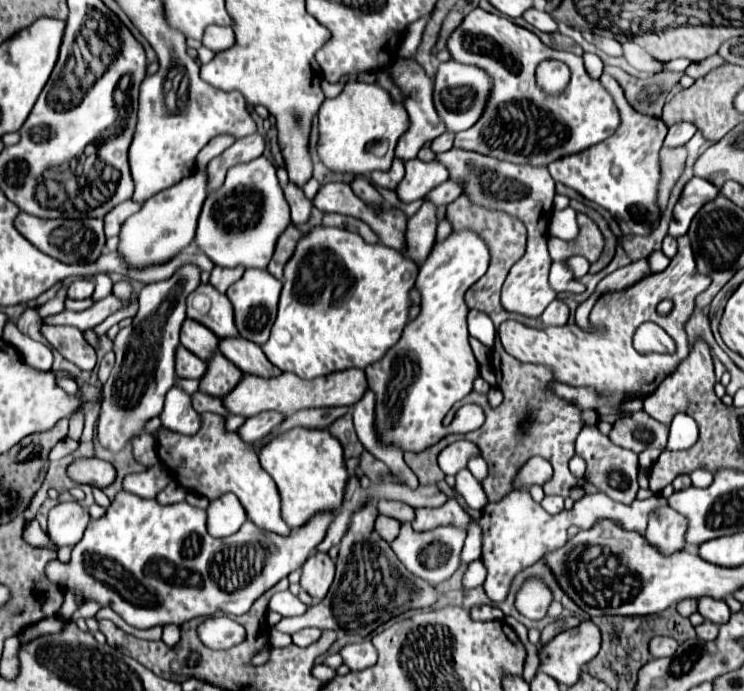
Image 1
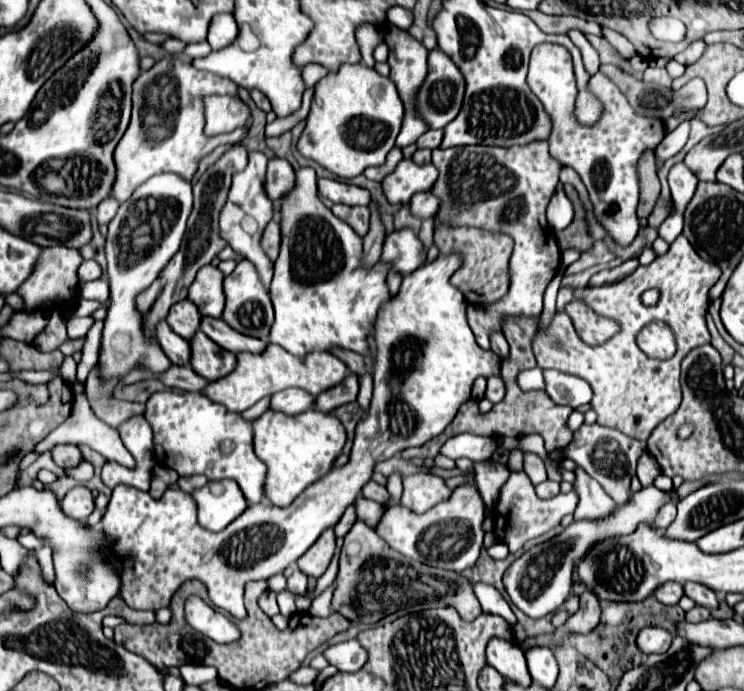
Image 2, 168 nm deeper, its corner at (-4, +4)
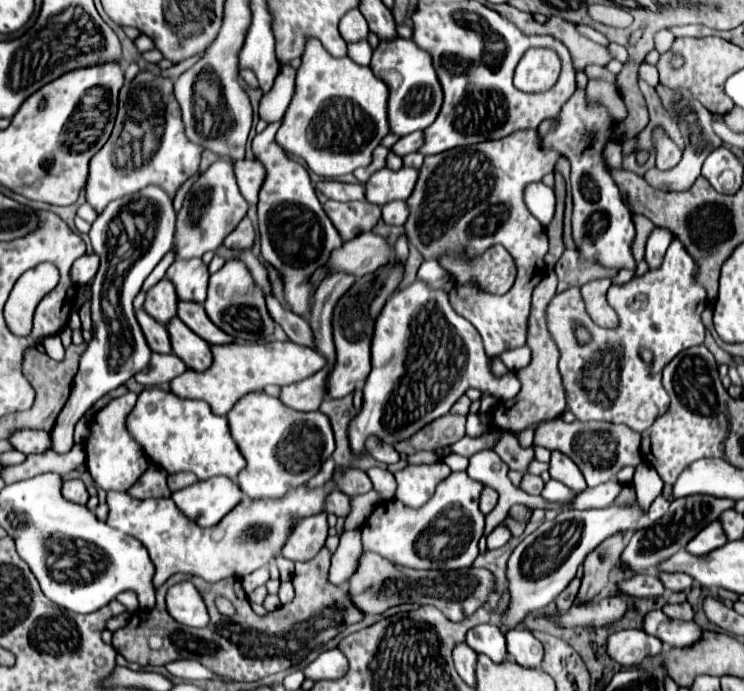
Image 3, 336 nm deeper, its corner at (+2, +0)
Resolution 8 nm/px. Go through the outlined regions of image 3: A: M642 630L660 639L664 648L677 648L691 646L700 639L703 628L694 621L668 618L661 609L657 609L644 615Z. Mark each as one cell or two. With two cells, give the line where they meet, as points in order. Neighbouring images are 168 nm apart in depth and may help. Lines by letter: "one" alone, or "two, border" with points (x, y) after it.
A: one

